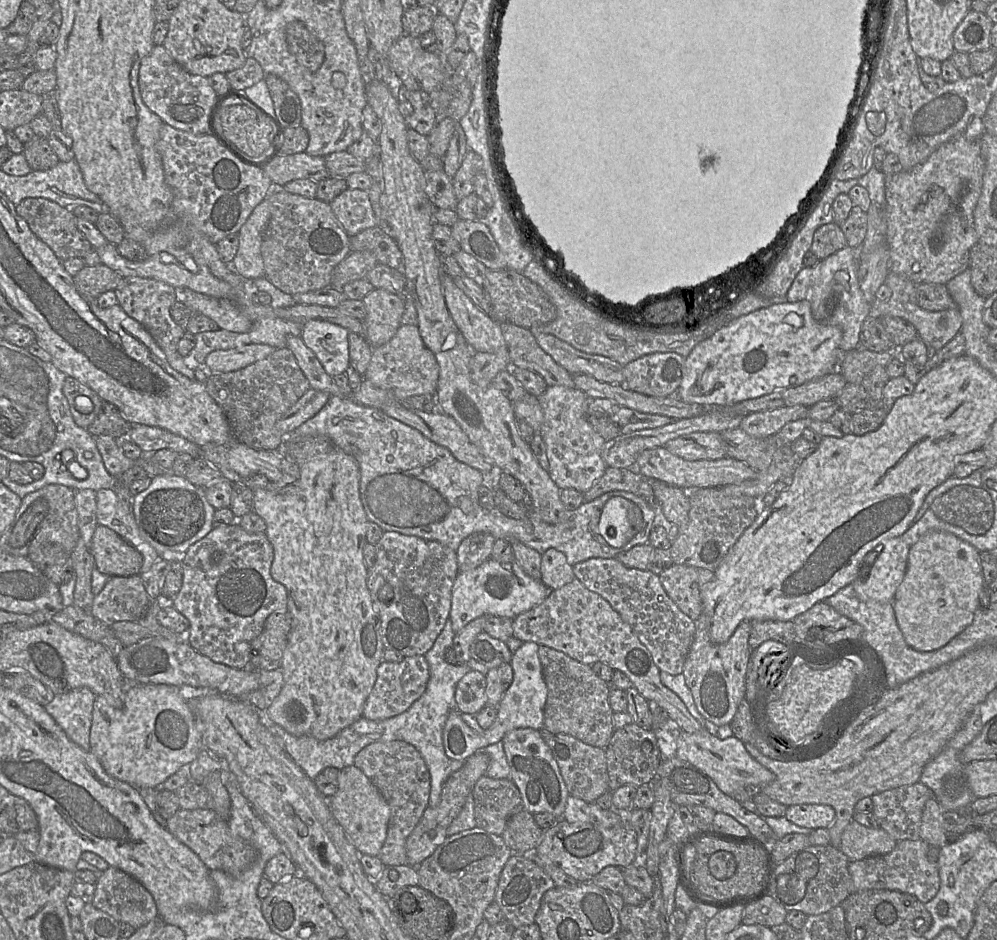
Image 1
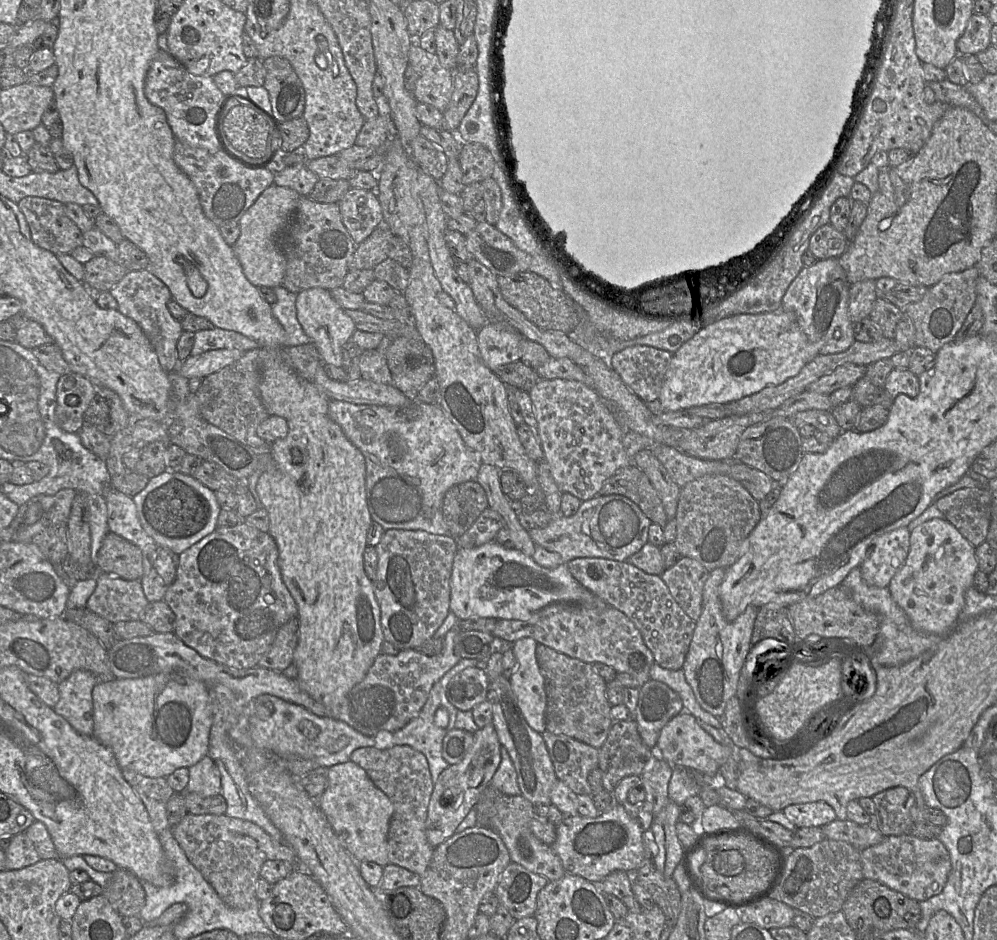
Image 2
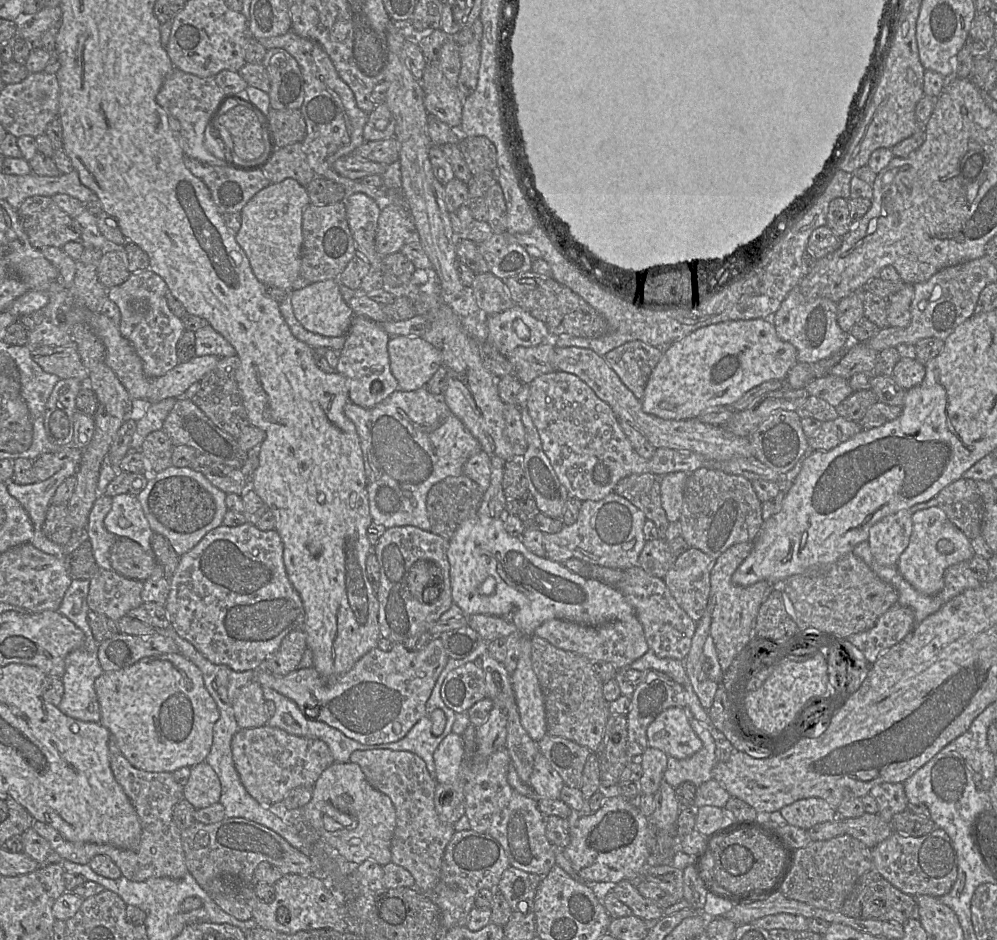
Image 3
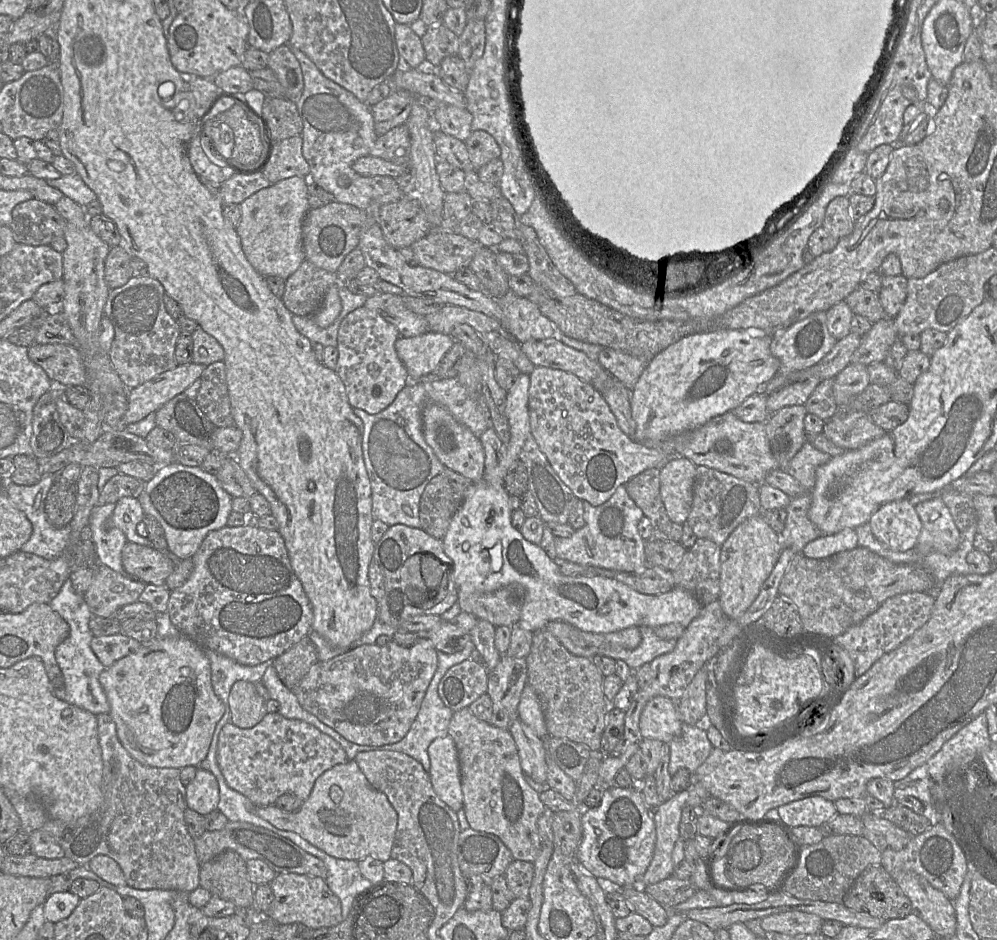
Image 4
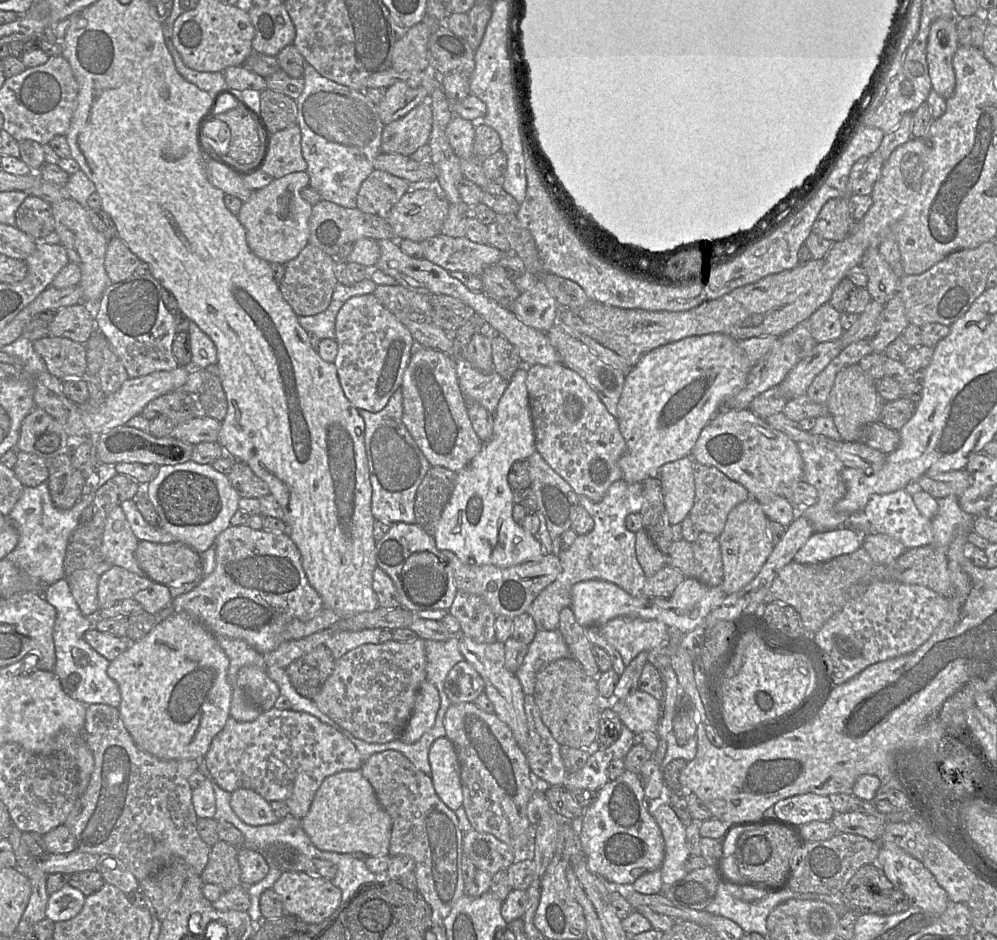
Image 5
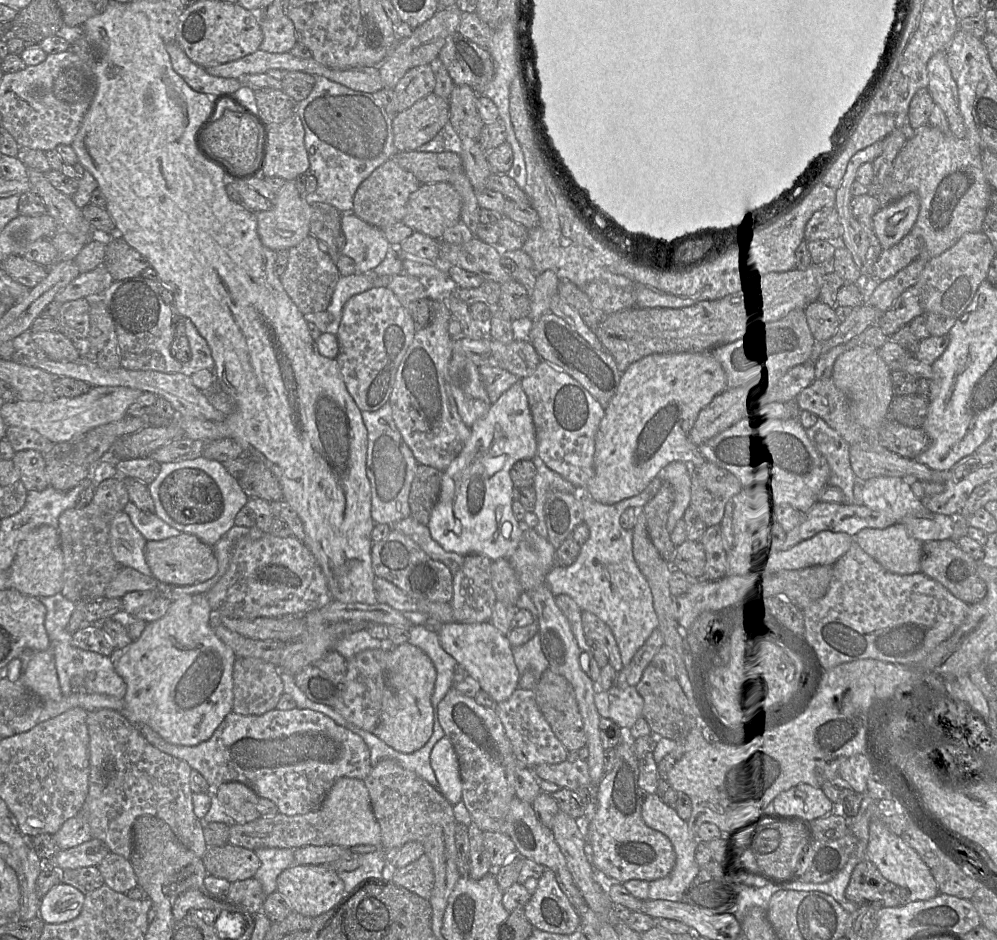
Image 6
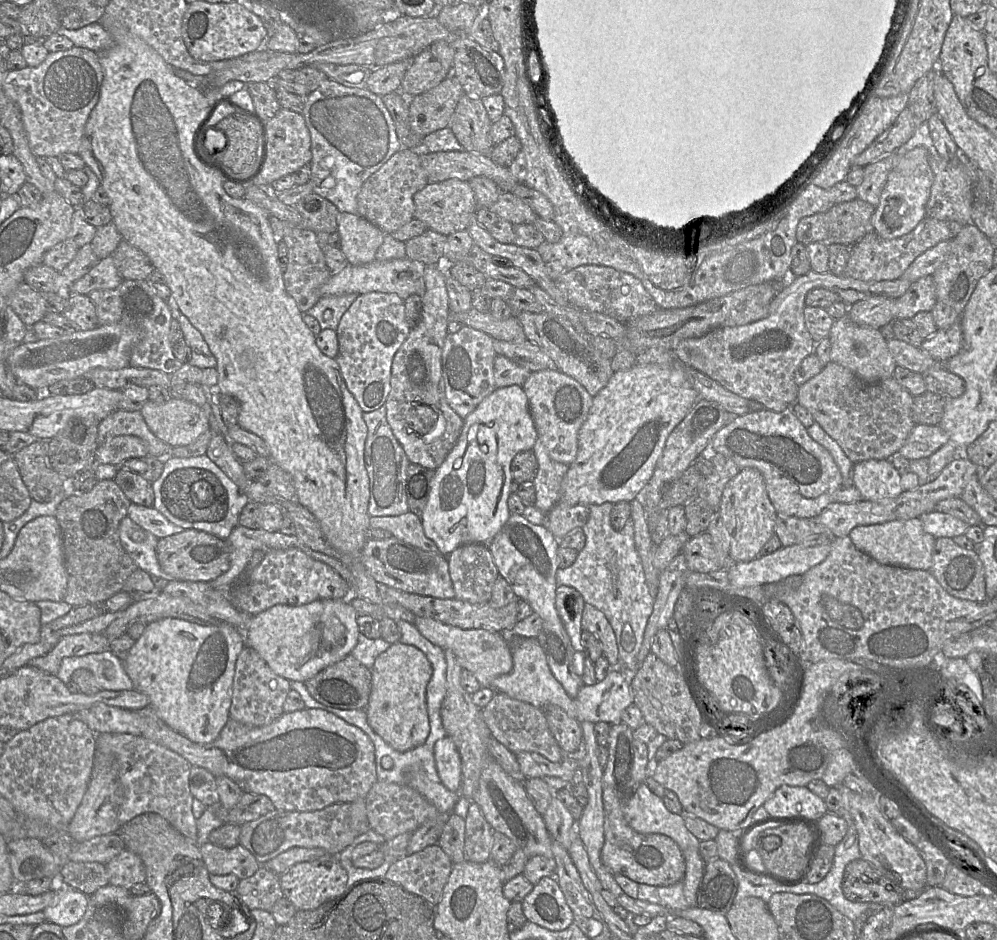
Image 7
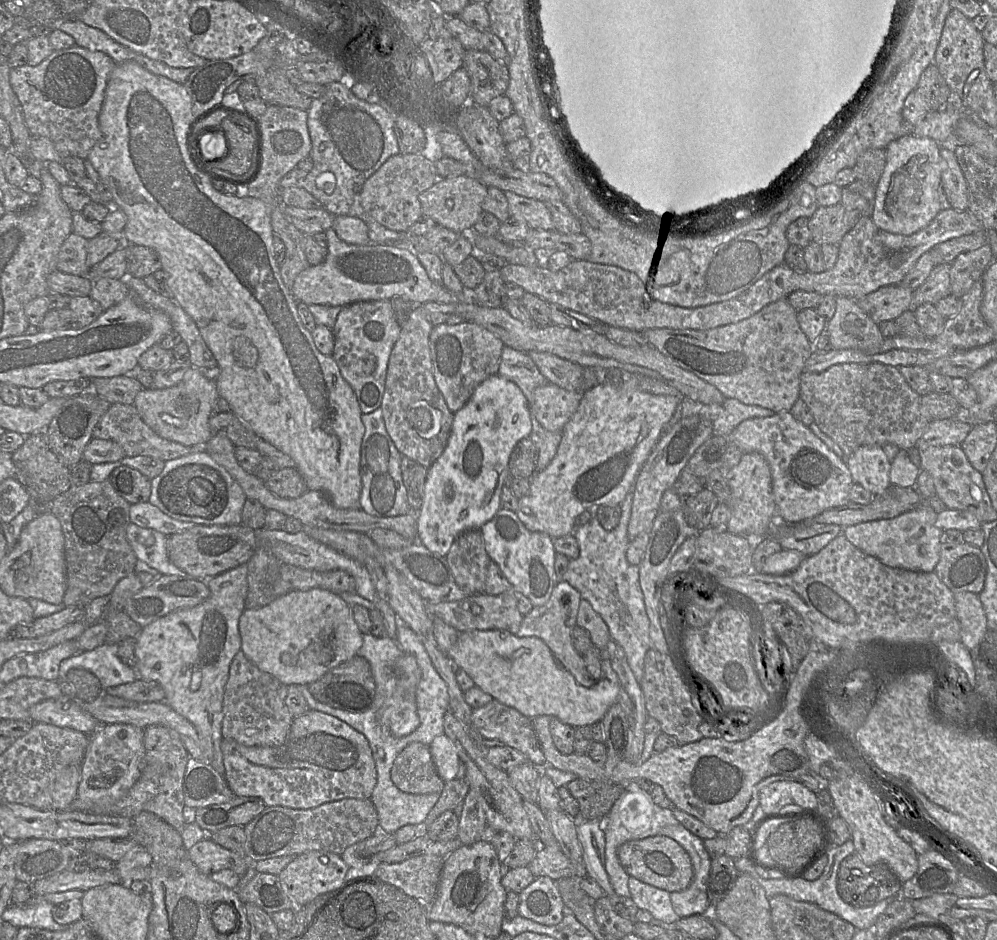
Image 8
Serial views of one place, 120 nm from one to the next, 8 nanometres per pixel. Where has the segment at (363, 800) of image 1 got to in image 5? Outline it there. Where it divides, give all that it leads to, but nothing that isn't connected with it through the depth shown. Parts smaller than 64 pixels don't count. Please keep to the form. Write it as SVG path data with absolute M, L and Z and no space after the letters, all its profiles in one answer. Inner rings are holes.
M360 769L340 771L325 778L314 796L308 813L300 821L311 842L320 850L340 854L363 853L368 857L389 855L391 817L379 803L373 787ZM240 788L231 792L230 806L248 825L274 824L281 820L275 815L270 803L251 789Z

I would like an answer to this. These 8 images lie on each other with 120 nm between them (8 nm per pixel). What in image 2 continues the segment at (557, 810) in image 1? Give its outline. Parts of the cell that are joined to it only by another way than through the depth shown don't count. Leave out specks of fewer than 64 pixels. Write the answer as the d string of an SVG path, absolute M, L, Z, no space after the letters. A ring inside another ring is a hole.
M503 674L489 682L487 700L492 705L492 724L498 739L501 745L506 748L514 764L521 795L535 806L551 804L550 793L558 778L542 734L527 724L518 707L509 677Z

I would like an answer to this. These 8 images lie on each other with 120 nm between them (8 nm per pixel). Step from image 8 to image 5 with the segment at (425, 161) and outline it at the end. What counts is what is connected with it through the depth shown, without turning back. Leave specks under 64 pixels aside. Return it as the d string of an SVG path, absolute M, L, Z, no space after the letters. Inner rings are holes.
M373 170L363 181L357 208L386 219L392 207L410 190L410 182L382 170Z

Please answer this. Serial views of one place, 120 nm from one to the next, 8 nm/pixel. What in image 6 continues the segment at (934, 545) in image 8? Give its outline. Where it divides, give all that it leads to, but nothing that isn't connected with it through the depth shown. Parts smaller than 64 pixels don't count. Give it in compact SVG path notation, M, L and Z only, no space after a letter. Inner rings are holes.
M902 524L884 529L866 528L854 536L859 547L891 573L910 575L921 571L920 561L923 542L912 537Z

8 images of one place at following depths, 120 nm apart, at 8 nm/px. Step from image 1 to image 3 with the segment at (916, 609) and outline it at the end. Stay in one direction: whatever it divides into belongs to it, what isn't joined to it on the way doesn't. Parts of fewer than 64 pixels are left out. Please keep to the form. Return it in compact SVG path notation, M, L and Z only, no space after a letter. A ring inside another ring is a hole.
M939 506L915 512L912 521L909 544L897 562L897 569L917 591L935 595L944 587L945 571L952 565L969 562L975 555L971 540L948 519Z

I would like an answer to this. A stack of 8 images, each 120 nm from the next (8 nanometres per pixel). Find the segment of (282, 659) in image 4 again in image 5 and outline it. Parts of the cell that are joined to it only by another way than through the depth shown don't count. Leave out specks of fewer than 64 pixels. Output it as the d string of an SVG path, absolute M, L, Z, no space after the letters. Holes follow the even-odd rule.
M320 645L293 661L285 670L295 690L312 700L332 674L335 662L330 649Z

